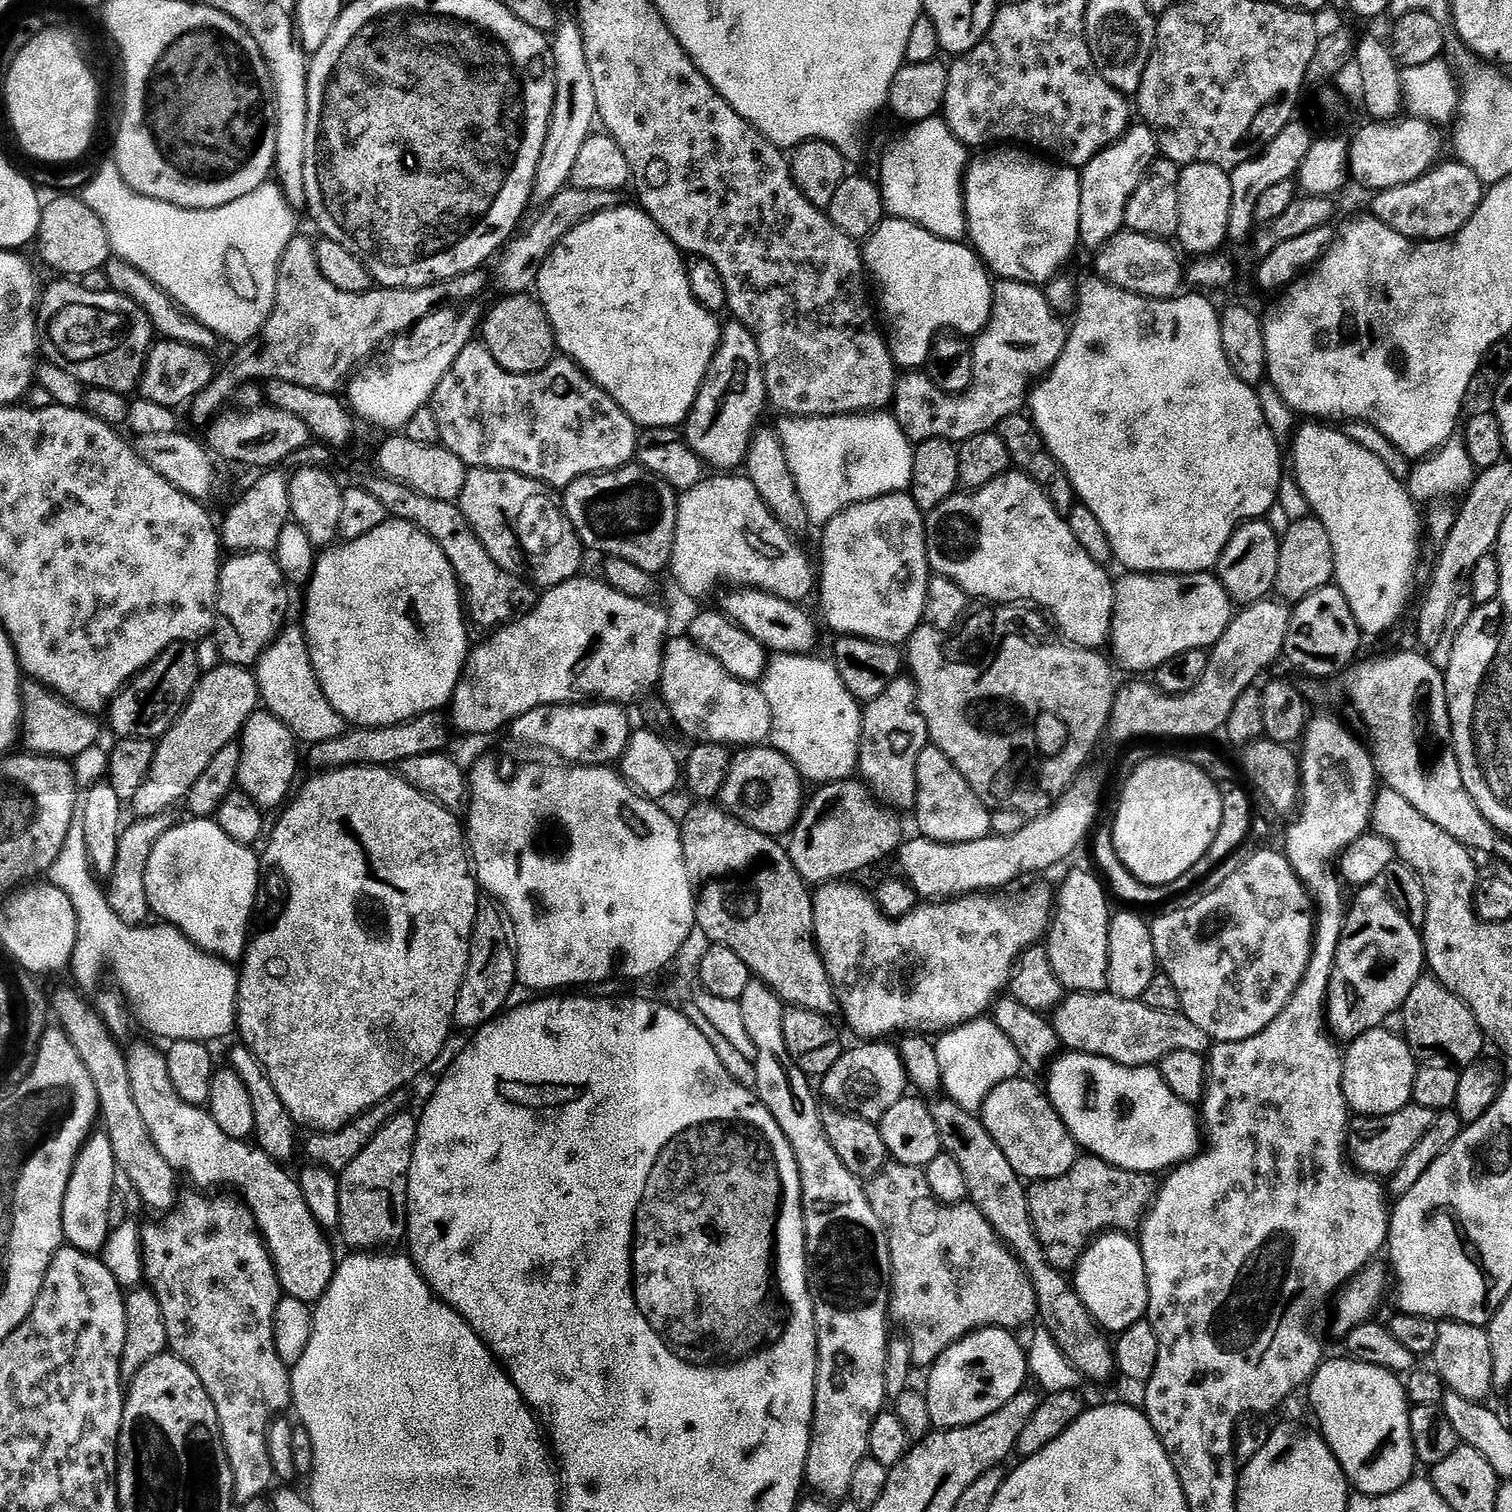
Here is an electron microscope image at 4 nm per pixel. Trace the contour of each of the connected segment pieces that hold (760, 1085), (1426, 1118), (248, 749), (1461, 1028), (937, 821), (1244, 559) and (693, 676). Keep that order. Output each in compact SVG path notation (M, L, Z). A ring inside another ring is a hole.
M754 978L746 986L746 994L742 994L738 1006L742 1010L746 1030L759 1050L759 1056L755 1062L757 1068L755 1091L760 1101L766 1105L768 1096L764 1096L764 1092L776 1092L776 1088L780 1088L780 1092L788 1088L788 1096L796 1096L796 1104L800 1104L800 1096L808 1096L808 1100L818 1100L813 1086L810 1085L811 1079L798 1068L785 1048L785 1038L781 1034L781 1022L786 1007L784 1001L768 985Z
M1409 1106L1389 1116L1360 1116L1348 1126L1346 1156L1355 1171L1373 1178L1388 1178L1435 1126L1438 1113L1429 1108Z
M257 710L248 720L244 731L240 733L238 747L240 765L236 771L236 778L239 791L245 792L261 810L276 807L279 809L289 799L288 791L296 780L296 737L271 712Z
M1421 982L1414 986L1410 998L1404 1003L1403 1035L1413 1050L1425 1048L1428 1052L1441 1052L1445 1061L1456 1066L1469 1066L1477 1063L1484 1052L1486 1037L1480 1029L1480 1023L1470 1010L1470 1006L1462 998L1458 998L1450 990L1446 990L1435 982Z
M929 746L922 750L922 754L918 758L918 786L916 787L916 807L914 809L921 837L937 840L940 844L965 844L981 840L993 831L992 816L988 811L990 811L989 805L980 799L979 794L968 785L964 775L952 765L950 758L946 758L946 754L942 754L940 748Z
M1261 518L1241 524L1230 538L1220 561L1216 563L1215 575L1219 576L1233 605L1259 604L1275 589L1281 537L1278 532L1276 536L1275 530L1267 524L1268 522L1267 519Z
M681 634L680 637L669 639L664 645L664 665L662 666L662 674L660 675L659 687L664 688L662 699L672 711L672 719L688 736L693 736L696 742L716 743L718 745L734 746L734 744L744 744L740 746L760 746L765 743L772 735L772 715L770 714L770 702L766 702L763 691L756 684L746 684L743 680L734 678L721 666L709 652L704 652L694 643L687 635Z

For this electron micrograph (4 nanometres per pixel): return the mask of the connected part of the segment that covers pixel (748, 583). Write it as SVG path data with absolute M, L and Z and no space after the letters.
M716 474L716 477L705 478L700 483L695 484L693 488L687 489L679 497L676 505L676 534L674 536L674 550L672 551L672 563L670 565L670 573L676 579L676 584L688 596L708 596L715 590L719 584L740 584L744 588L759 588L762 592L770 592L773 596L780 596L783 600L791 600L793 602L804 602L808 595L814 592L814 576L812 580L812 568L808 565L808 560L804 557L797 541L786 531L776 520L776 516L766 506L766 502L762 502L762 498L758 494L758 490L754 490L754 482L750 482L747 475L744 474Z

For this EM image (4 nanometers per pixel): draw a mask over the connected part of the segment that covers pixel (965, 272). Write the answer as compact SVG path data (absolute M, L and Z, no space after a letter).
M887 217L863 241L862 255L867 275L875 291L876 288L880 291L878 308L886 325L888 349L901 369L923 369L928 363L928 355L932 353L932 342L941 332L977 336L988 325L993 306L992 278L989 278L977 256L965 243L944 240L909 220Z

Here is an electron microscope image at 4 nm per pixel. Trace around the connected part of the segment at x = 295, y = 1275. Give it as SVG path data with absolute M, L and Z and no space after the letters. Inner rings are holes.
M232 1140L232 1148L228 1148L228 1176L224 1176L224 1186L234 1186L246 1196L246 1203L260 1225L264 1243L272 1253L281 1289L303 1304L315 1305L327 1294L336 1276L338 1259L324 1237L327 1236L325 1229L320 1227L306 1206L297 1177L287 1176L285 1169L275 1160L254 1148L252 1152L251 1147L251 1143L243 1140Z

